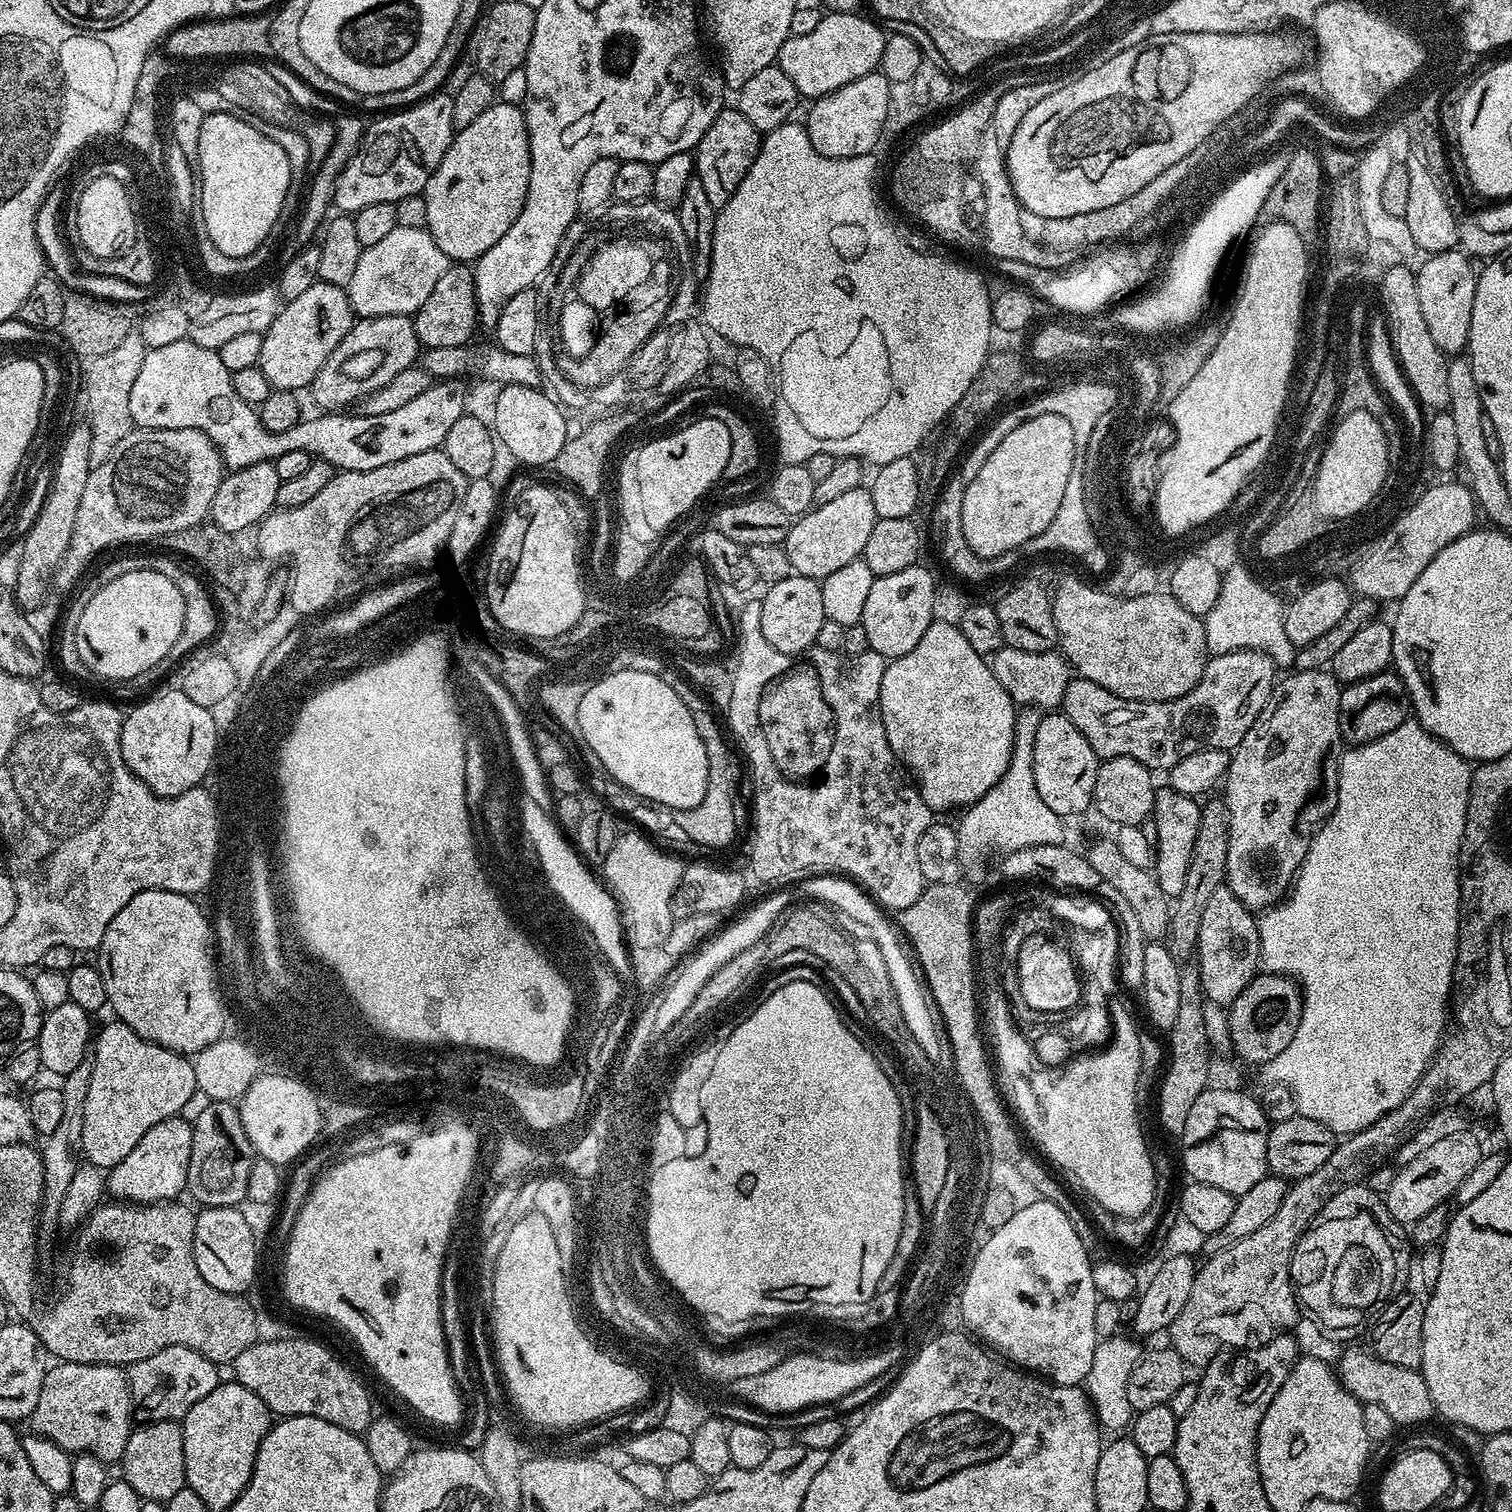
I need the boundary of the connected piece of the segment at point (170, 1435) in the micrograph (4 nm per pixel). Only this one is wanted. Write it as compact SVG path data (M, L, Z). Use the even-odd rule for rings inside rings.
M154 1420L144 1422L141 1428L140 1425L133 1427L124 1447L123 1464L122 1478L130 1486L134 1486L134 1490L138 1490L144 1500L167 1502L174 1498L178 1490L186 1487L183 1427L174 1420Z

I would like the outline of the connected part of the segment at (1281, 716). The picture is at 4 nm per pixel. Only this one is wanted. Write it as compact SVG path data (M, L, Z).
M1324 668L1293 671L1272 689L1266 706L1246 730L1242 742L1231 753L1228 770L1224 773L1222 803L1227 812L1228 849L1226 850L1226 887L1249 910L1267 910L1285 899L1296 873L1304 863L1309 841L1300 829L1300 815L1308 799L1320 788L1324 780L1324 759L1328 751L1341 739L1340 690L1341 681Z

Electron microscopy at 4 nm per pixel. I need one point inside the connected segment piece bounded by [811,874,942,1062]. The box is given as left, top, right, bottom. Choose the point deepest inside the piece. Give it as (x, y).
(912, 998)

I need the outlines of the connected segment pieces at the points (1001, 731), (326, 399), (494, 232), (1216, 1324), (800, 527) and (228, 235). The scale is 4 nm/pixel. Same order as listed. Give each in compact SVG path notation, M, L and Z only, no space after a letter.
M933 622L926 630L926 634L918 638L918 646L914 646L914 650L895 657L887 663L884 673L880 675L880 681L883 685L880 695L884 697L884 702L888 704L888 700L896 700L896 704L890 706L890 712L886 712L894 716L888 720L888 724L890 724L890 732L898 734L896 738L908 738L902 734L906 734L908 728L914 728L912 722L928 726L926 730L918 730L924 732L924 736L918 738L922 740L922 744L918 744L916 750L926 752L926 756L932 756L928 752L930 748L934 748L936 764L915 764L912 770L914 774L922 774L918 787L920 796L927 802L929 808L960 810L982 798L997 780L996 763L999 762L1000 756L1008 758L1012 753L1018 708L1008 697L1006 690L1002 690L998 678L994 678L991 663L980 656L978 650L974 650L974 646L966 642L966 638L962 638L960 627L946 622Z
M369 316L360 318L334 346L334 354L316 372L310 393L324 410L344 410L386 386L402 370L413 367L422 351L412 316Z
M495 102L482 114L475 118L474 122L470 122L465 128L459 129L452 137L452 145L446 150L446 154L442 158L442 162L438 162L436 169L430 174L430 178L426 182L422 197L426 208L426 230L434 238L434 242L442 250L442 254L448 256L452 262L475 262L479 260L482 254L486 254L486 250L490 250L490 246L494 246L498 242L498 238L502 238L502 234L506 234L506 230L510 230L510 226L514 226L514 222L518 218L518 214L524 208L526 202L526 194L530 186L530 166L532 159L530 158L530 142L528 141L528 127L524 121L524 113L515 104L501 104Z
M1263 1230L1243 1236L1239 1247L1231 1251L1231 1255L1226 1258L1220 1253L1216 1264L1205 1259L1199 1265L1190 1298L1186 1298L1186 1306L1182 1306L1182 1310L1166 1330L1166 1336L1172 1339L1169 1340L1171 1348L1184 1359L1185 1365L1203 1366L1218 1355L1221 1351L1220 1344L1225 1344L1228 1347L1225 1349L1228 1350L1244 1350L1247 1349L1244 1348L1247 1344L1263 1346L1269 1343L1272 1337L1292 1330L1300 1320L1300 1312L1302 1313L1293 1281L1290 1279L1293 1268L1293 1252L1264 1252Z
M864 486L849 490L834 501L803 513L793 523L782 545L793 573L811 576L819 582L825 576L834 574L834 570L846 566L846 562L861 559L866 538L870 538L870 530L874 530L876 521L874 502L870 502L870 494Z
M216 112L205 115L202 122L202 134L198 138L198 162L200 167L198 169L198 201L202 212L202 221L205 222L206 231L210 234L210 239L222 250L222 254L229 255L230 258L242 258L250 255L252 251L258 250L264 243L264 239L271 232L271 228L275 224L281 223L280 212L283 210L284 199L289 196L288 187L292 182L290 160L286 156L281 146L267 137L266 134L257 130L256 126L249 123L243 115L233 112Z

